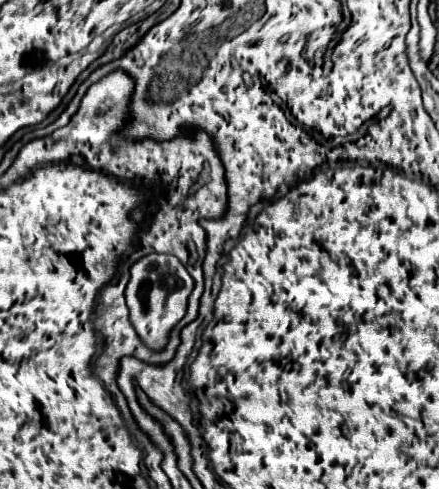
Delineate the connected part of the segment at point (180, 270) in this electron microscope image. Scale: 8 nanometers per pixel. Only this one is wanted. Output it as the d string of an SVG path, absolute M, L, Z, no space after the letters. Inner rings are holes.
M145 255L131 267L131 279L125 289L127 305L131 311L131 321L137 333L141 333L147 345L153 349L163 349L171 327L175 327L185 315L187 297L193 291L193 279L185 265L173 255Z

